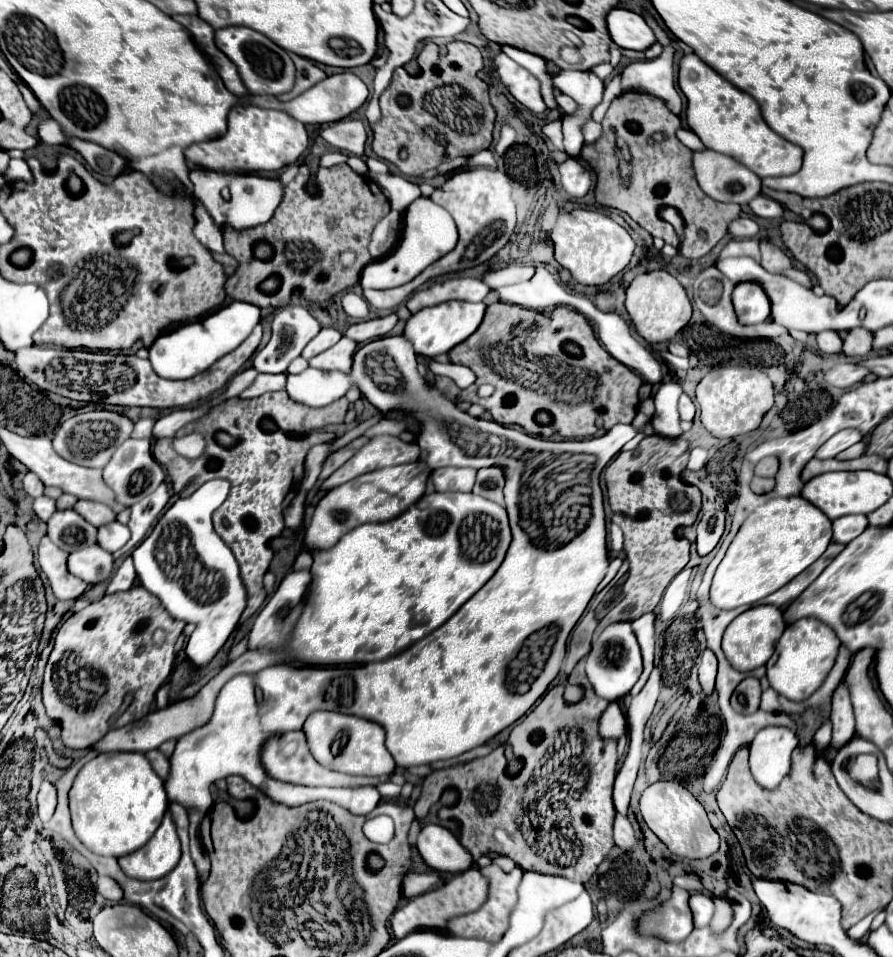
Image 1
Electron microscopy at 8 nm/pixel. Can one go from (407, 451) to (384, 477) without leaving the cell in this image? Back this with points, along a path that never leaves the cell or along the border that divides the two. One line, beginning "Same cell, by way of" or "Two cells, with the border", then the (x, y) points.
Two cells, with the border (346, 484), (349, 480), (354, 480), (361, 474), (366, 474), (379, 468), (386, 468), (387, 466), (398, 466), (399, 464), (416, 462), (420, 459)

